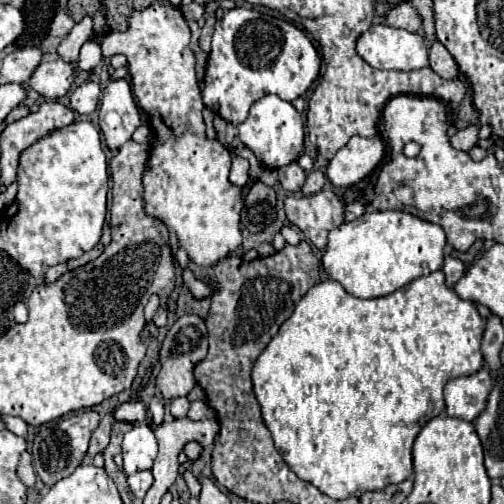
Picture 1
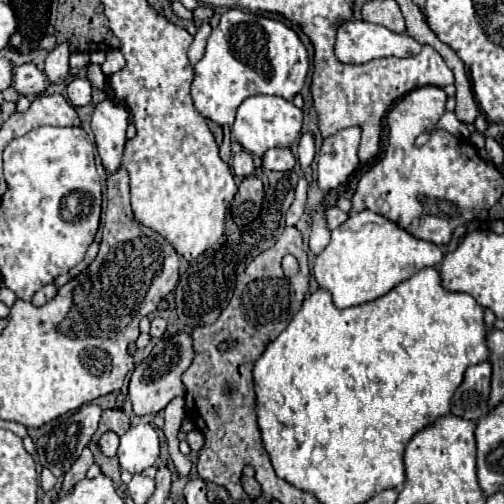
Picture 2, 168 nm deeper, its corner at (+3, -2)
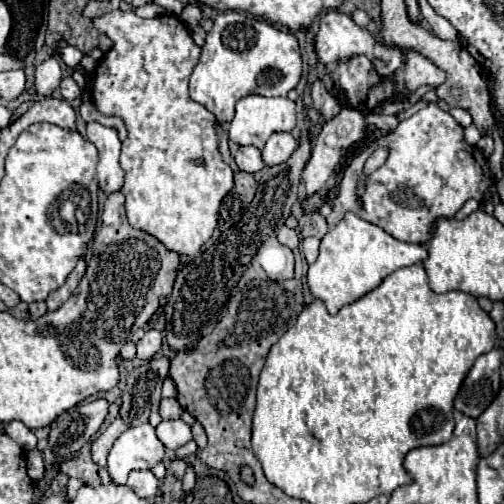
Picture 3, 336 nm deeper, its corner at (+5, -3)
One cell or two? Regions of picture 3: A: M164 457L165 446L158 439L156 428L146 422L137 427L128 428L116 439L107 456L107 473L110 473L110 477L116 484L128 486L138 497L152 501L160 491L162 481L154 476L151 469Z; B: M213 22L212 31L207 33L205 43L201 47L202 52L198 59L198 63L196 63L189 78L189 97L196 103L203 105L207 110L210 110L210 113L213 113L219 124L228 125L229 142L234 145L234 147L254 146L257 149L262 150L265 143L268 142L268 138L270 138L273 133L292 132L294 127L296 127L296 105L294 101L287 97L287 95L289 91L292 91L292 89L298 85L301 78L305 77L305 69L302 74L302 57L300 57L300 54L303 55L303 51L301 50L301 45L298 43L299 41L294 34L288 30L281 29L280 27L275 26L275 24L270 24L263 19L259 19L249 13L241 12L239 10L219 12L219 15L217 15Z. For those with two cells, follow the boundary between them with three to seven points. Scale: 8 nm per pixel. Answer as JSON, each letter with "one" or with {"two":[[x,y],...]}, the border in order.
{"A":{"two":[[150,470],[132,470],[128,474],[125,484]]},"B":{"two":[[286,97],[246,94],[234,105],[234,114],[228,125]]}}

